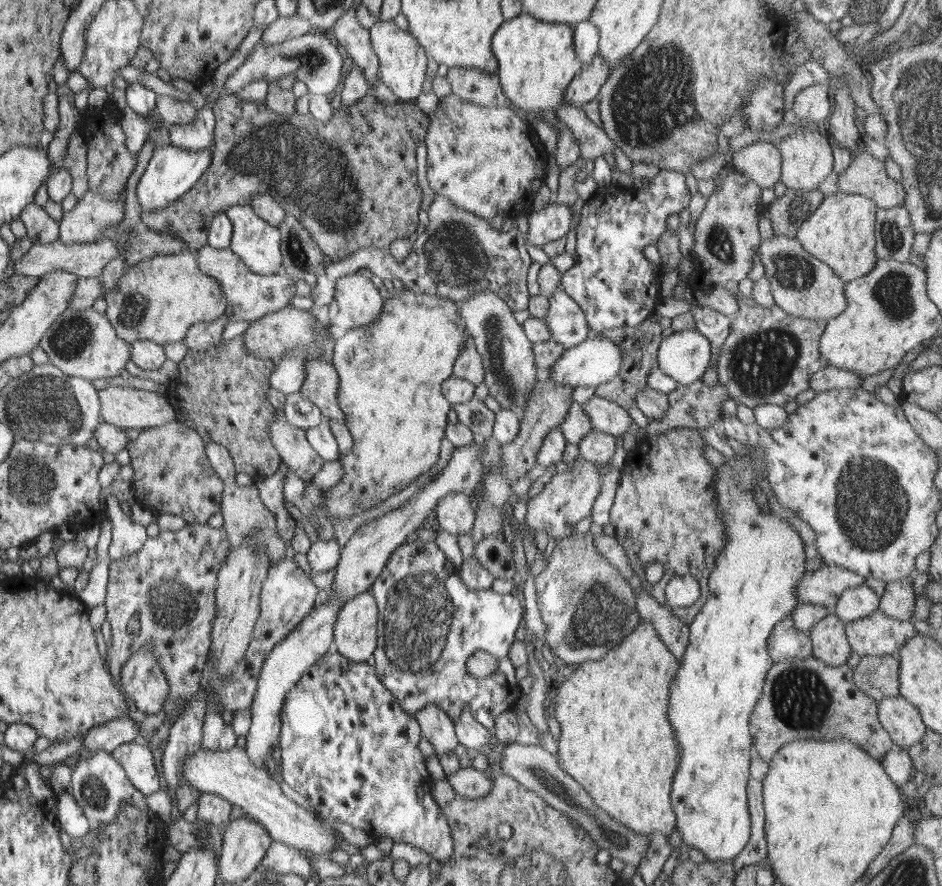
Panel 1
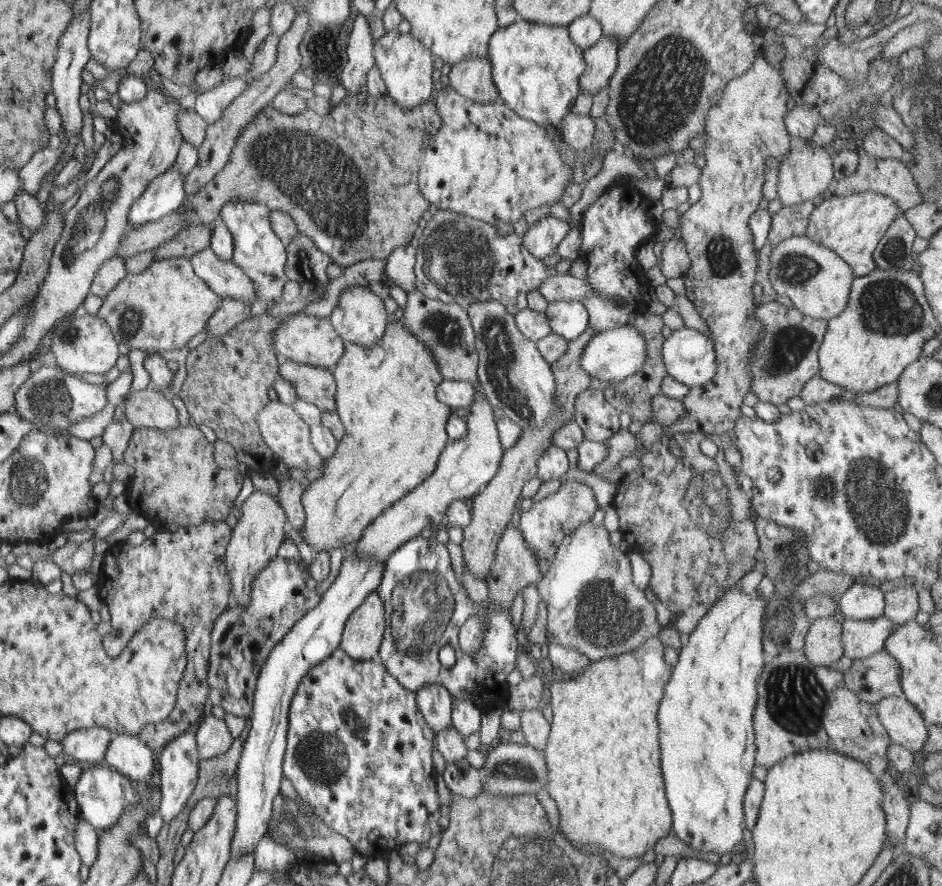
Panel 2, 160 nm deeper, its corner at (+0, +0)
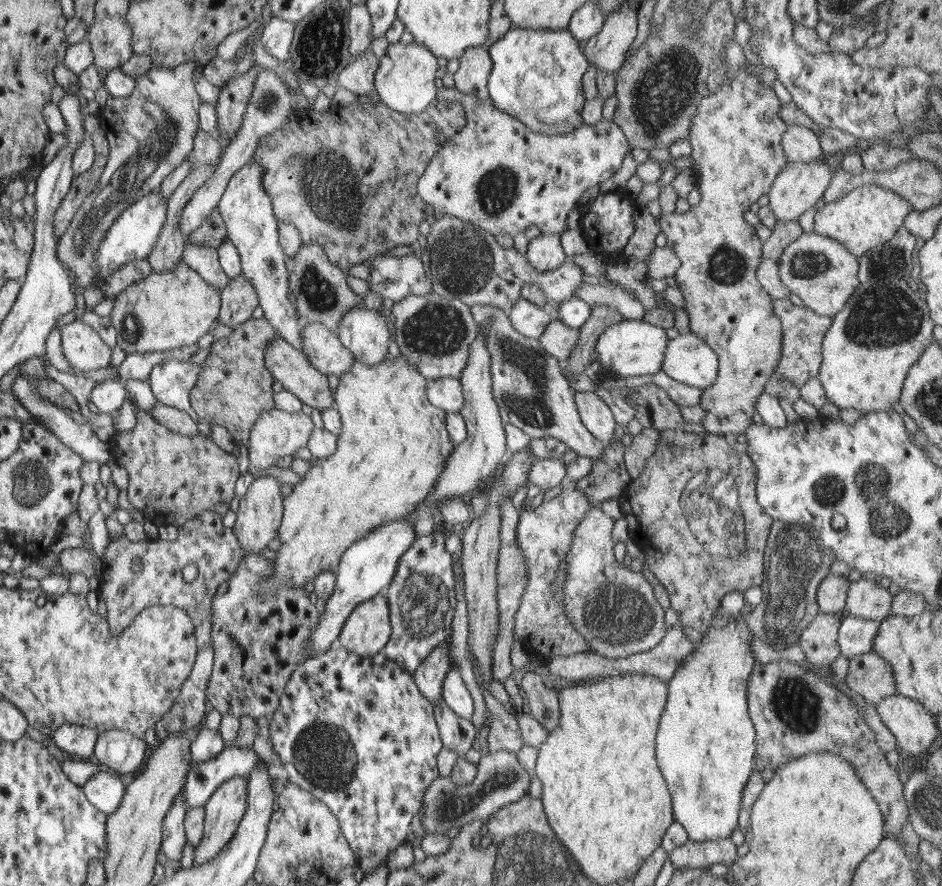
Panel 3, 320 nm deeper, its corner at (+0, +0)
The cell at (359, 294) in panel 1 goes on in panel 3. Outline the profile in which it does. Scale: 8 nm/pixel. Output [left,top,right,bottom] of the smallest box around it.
[335,303,389,365]

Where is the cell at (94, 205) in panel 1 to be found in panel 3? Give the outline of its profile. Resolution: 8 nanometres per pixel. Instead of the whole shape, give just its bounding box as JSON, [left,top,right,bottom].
[56,61,201,290]

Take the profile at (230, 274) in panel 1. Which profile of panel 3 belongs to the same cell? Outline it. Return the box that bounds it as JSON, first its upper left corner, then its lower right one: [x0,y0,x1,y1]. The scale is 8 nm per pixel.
[180,241,230,290]

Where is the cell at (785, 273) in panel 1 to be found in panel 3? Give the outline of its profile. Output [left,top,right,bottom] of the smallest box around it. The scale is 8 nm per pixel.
[777,232,859,317]

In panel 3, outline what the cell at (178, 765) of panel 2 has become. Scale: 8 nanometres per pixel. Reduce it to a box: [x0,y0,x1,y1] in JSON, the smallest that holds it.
[161,786,187,861]

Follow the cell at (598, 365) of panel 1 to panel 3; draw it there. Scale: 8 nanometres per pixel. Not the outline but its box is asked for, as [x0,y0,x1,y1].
[594,319,670,377]

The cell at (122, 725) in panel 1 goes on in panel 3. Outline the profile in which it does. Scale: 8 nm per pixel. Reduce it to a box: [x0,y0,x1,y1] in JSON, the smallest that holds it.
[50,724,97,759]

